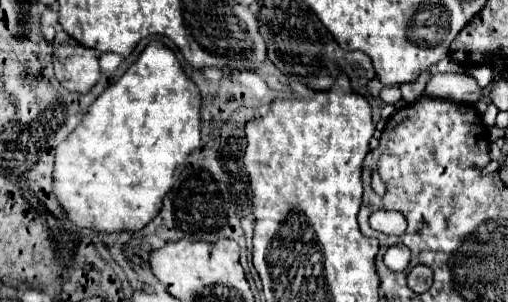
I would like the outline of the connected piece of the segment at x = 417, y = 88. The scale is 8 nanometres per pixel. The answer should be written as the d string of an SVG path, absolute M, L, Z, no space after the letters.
M428 69L422 72L416 81L400 85L402 98L404 98L407 104L411 104L424 93L431 76L432 73Z

